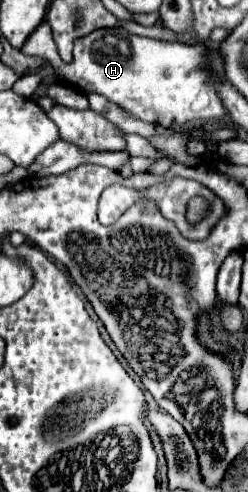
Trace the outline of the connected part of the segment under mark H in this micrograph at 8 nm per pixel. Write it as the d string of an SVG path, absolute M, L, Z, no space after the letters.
M39 25L35 29L35 33L23 43L21 51L25 55L45 57L53 67L57 67L61 71L63 81L67 85L71 85L73 89L99 93L99 95L107 97L109 101L113 101L113 103L121 105L123 109L127 109L133 117L139 117L147 123L159 123L163 127L175 127L175 129L193 129L199 123L207 123L209 119L211 121L223 119L227 115L225 107L221 105L221 97L217 93L217 89L225 81L223 59L221 59L219 49L213 49L209 45L189 45L177 43L177 41L145 39L145 37L131 35L125 29L111 27L111 29L97 29L91 35L77 39L75 49L73 49L73 63L67 65L67 63L61 61L61 57L57 53L53 37L49 35L49 27Z

